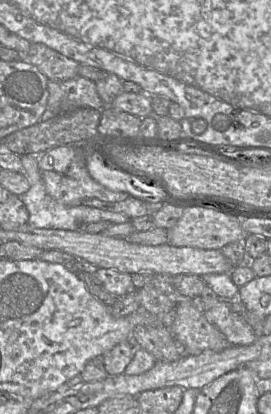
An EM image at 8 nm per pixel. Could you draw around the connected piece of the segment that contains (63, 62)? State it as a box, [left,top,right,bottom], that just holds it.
[23,44,79,81]

